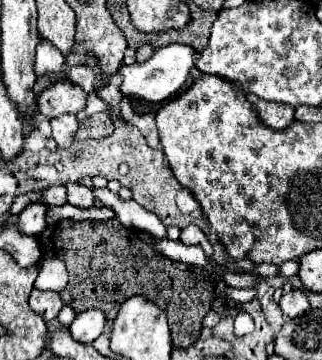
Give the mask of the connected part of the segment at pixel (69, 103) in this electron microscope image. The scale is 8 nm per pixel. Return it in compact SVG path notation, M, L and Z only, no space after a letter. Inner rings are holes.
M62 81L44 89L36 99L42 115L60 117L64 113L80 113L86 107L88 95L82 91L82 87Z

